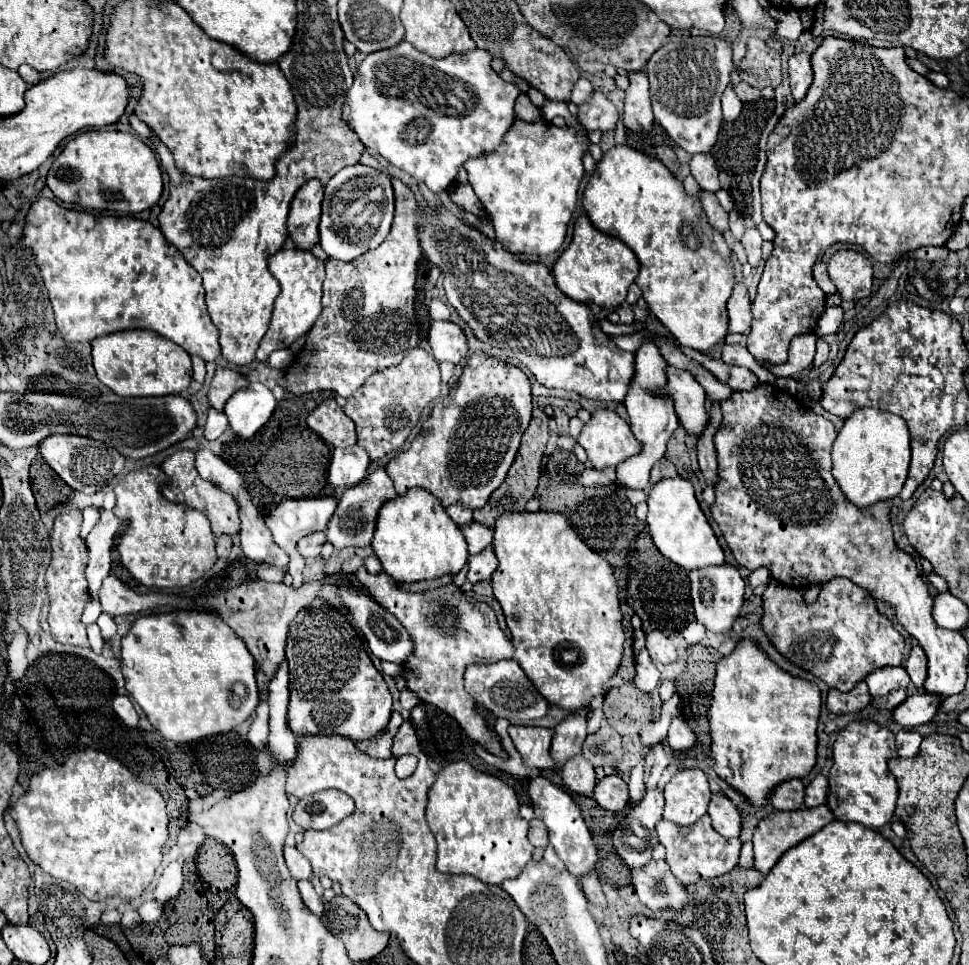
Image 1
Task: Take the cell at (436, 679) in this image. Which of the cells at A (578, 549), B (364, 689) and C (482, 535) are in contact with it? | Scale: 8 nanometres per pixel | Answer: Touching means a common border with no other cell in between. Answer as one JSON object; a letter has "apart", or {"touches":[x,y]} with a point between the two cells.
{"A":{"touches":[513,648]},"B":"apart","C":"apart"}

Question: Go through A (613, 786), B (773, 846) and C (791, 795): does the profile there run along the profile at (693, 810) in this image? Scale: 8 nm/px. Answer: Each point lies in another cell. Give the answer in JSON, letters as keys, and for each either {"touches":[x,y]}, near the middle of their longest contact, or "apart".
{"A":"apart","B":"apart","C":"apart"}

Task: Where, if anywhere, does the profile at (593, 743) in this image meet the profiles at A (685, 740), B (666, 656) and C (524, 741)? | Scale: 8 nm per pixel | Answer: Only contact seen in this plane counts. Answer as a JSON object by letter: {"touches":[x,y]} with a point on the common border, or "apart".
{"A":"apart","B":"apart","C":"apart"}

